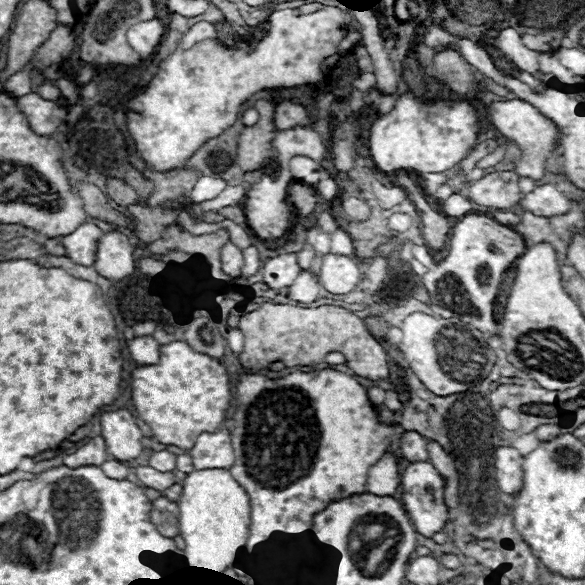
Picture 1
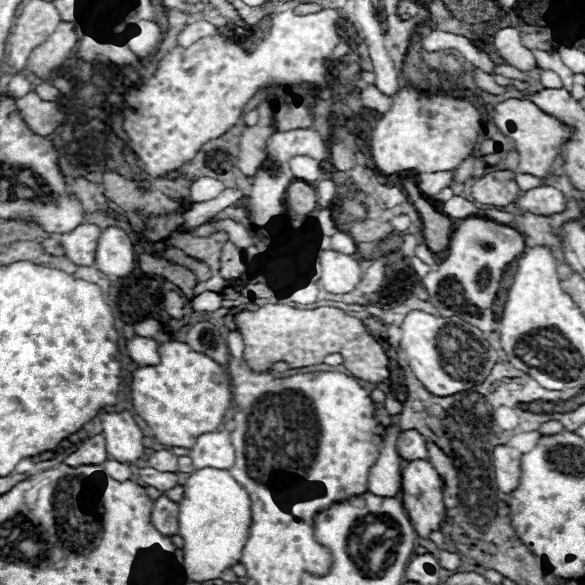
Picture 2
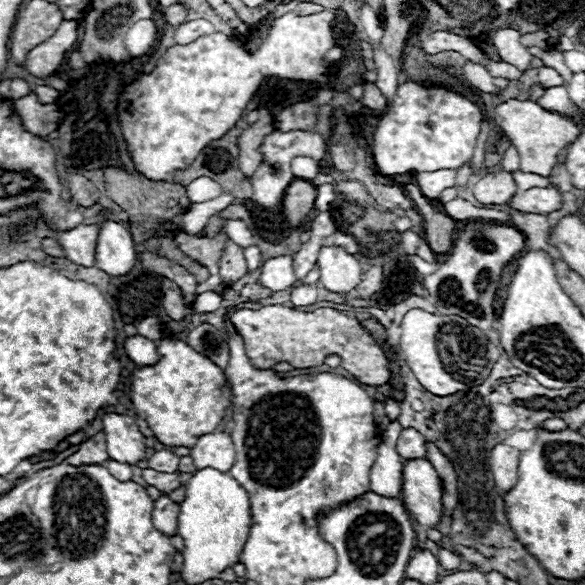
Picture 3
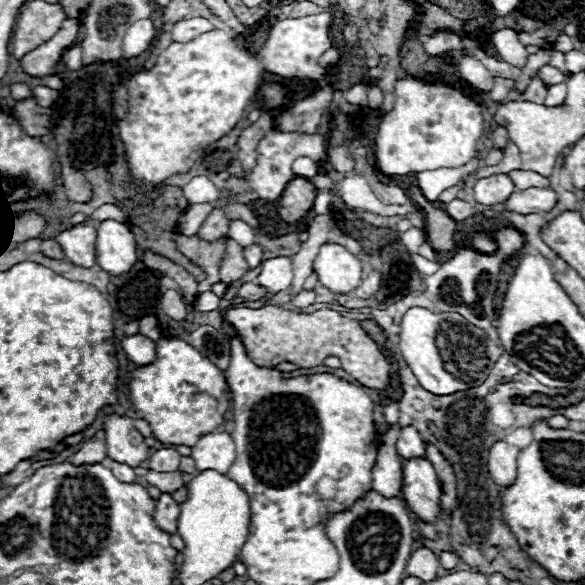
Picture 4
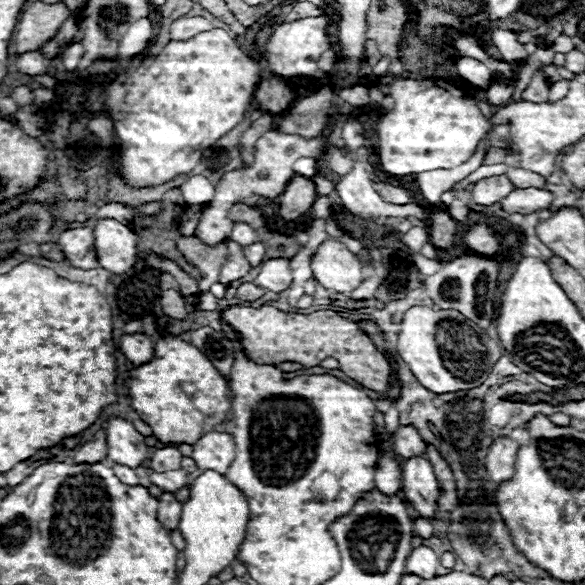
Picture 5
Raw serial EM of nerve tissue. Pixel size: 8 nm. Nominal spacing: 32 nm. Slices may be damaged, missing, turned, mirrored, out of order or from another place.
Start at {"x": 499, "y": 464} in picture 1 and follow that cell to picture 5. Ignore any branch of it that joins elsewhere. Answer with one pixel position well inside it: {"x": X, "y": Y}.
{"x": 501, "y": 455}

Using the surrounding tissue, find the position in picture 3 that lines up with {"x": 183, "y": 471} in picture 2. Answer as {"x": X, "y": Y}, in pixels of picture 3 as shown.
{"x": 183, "y": 471}

